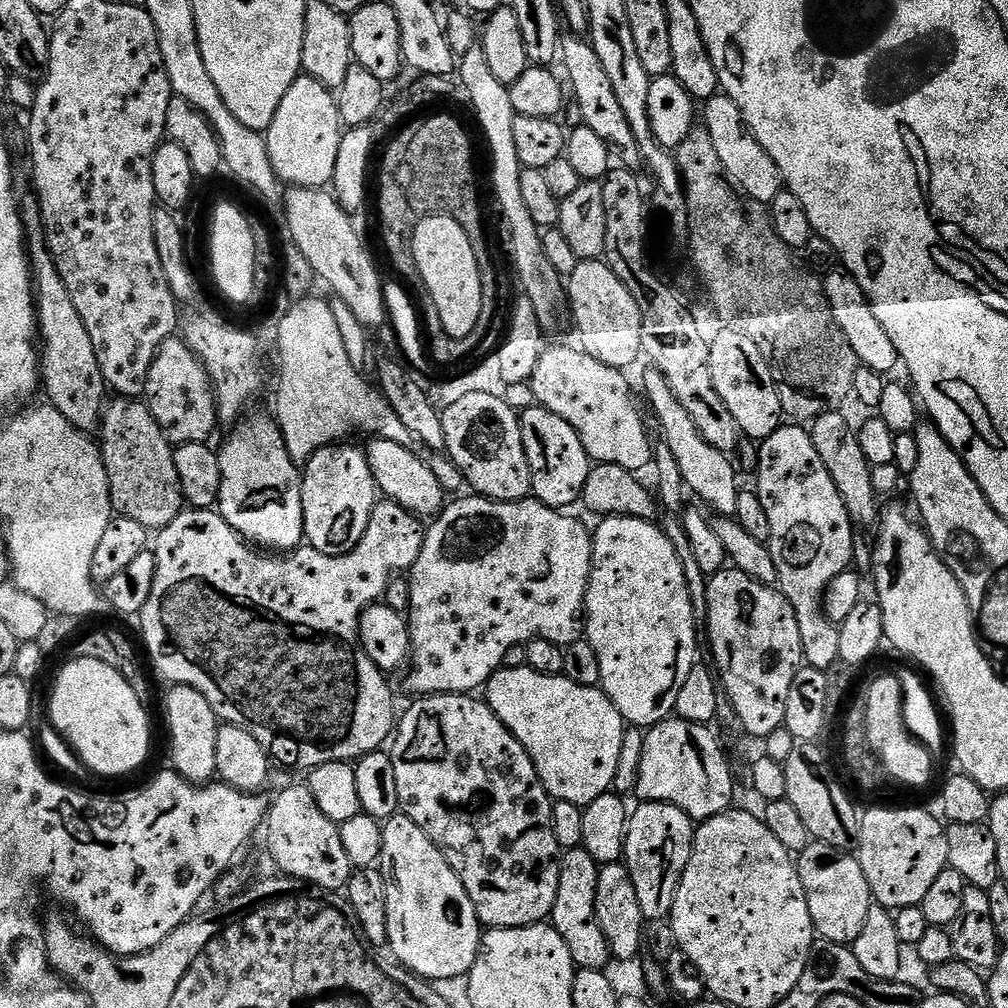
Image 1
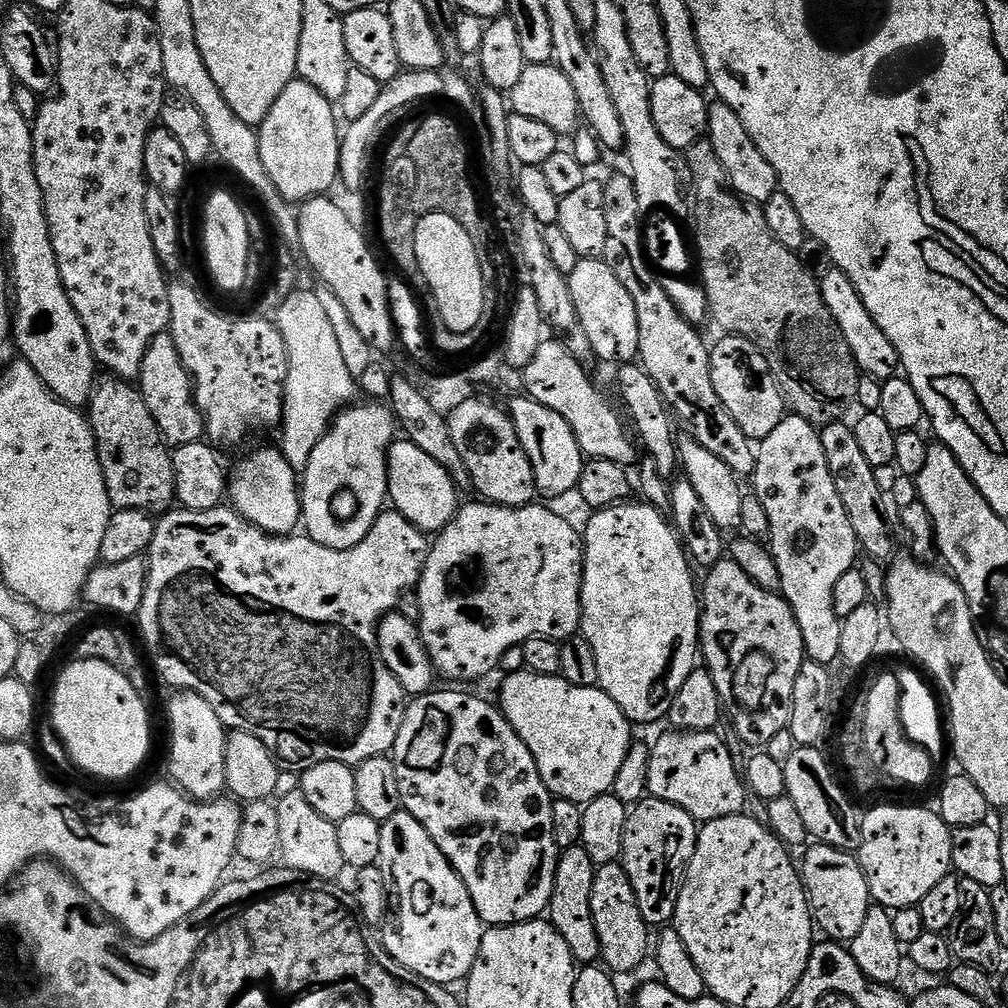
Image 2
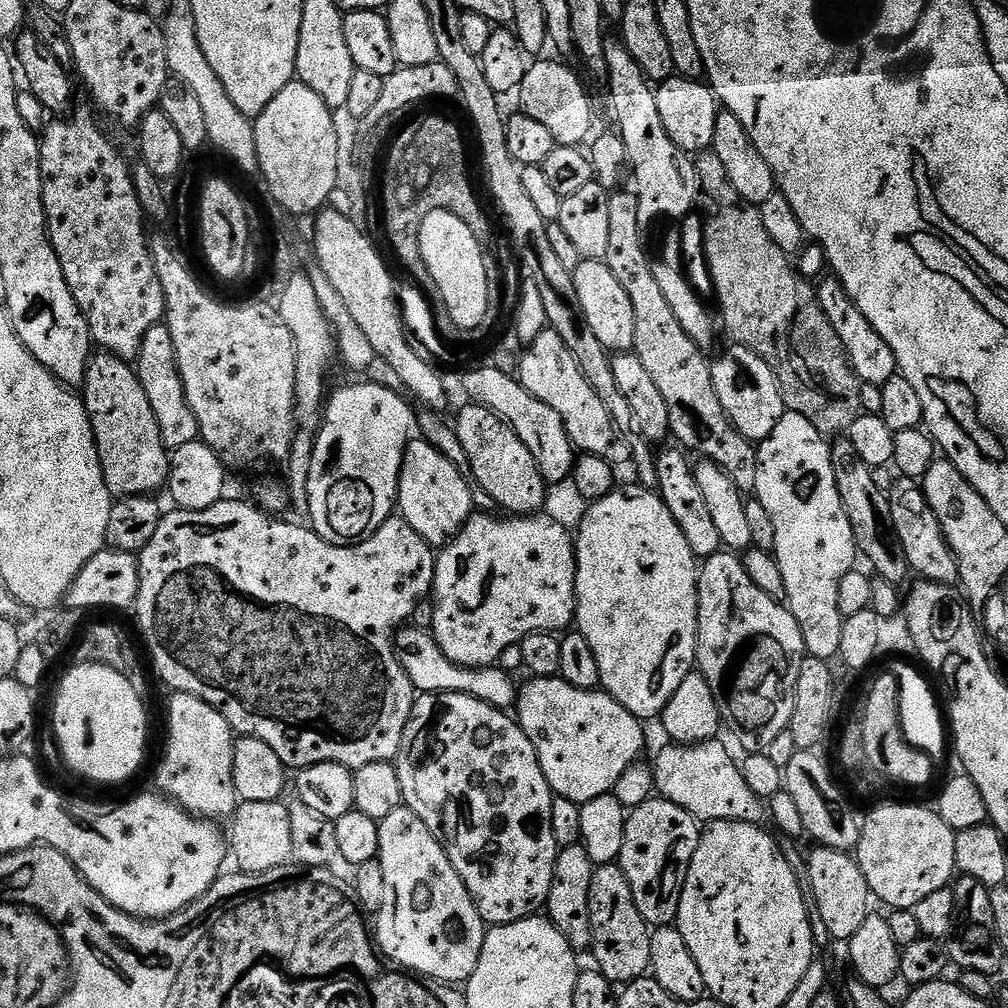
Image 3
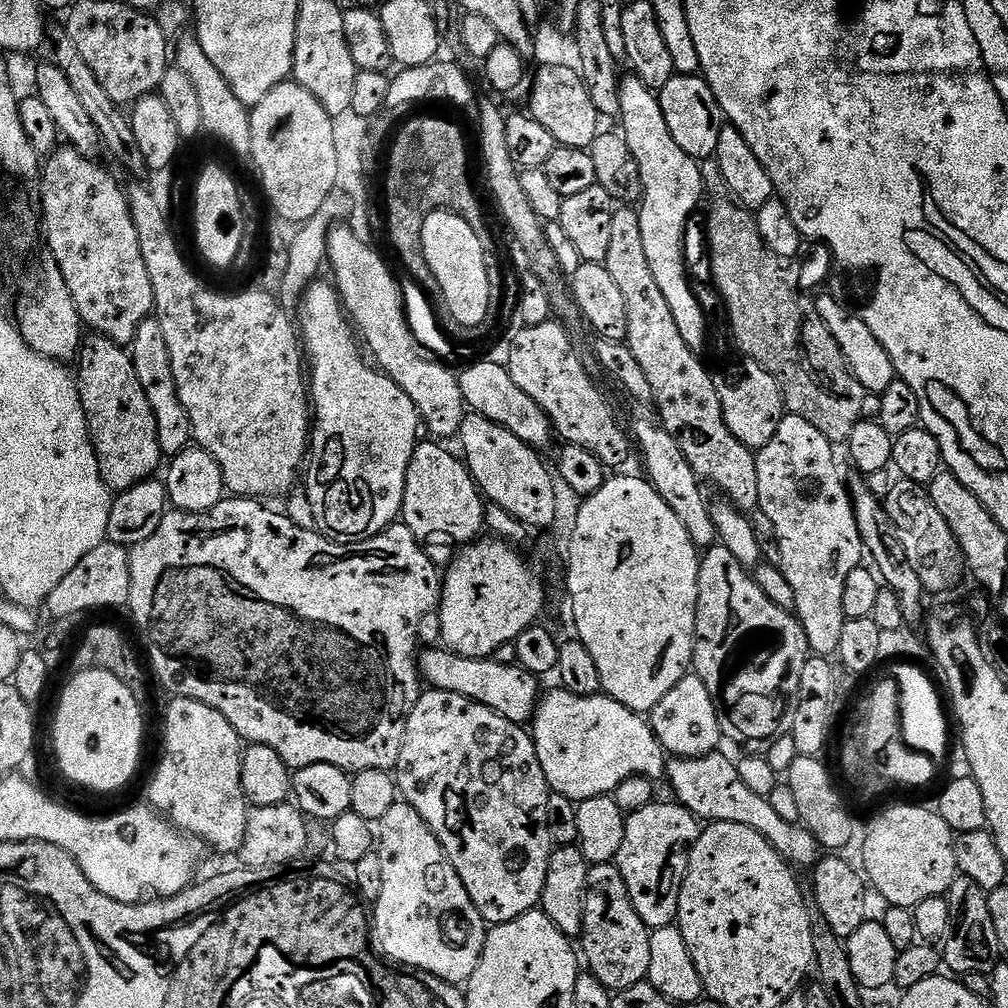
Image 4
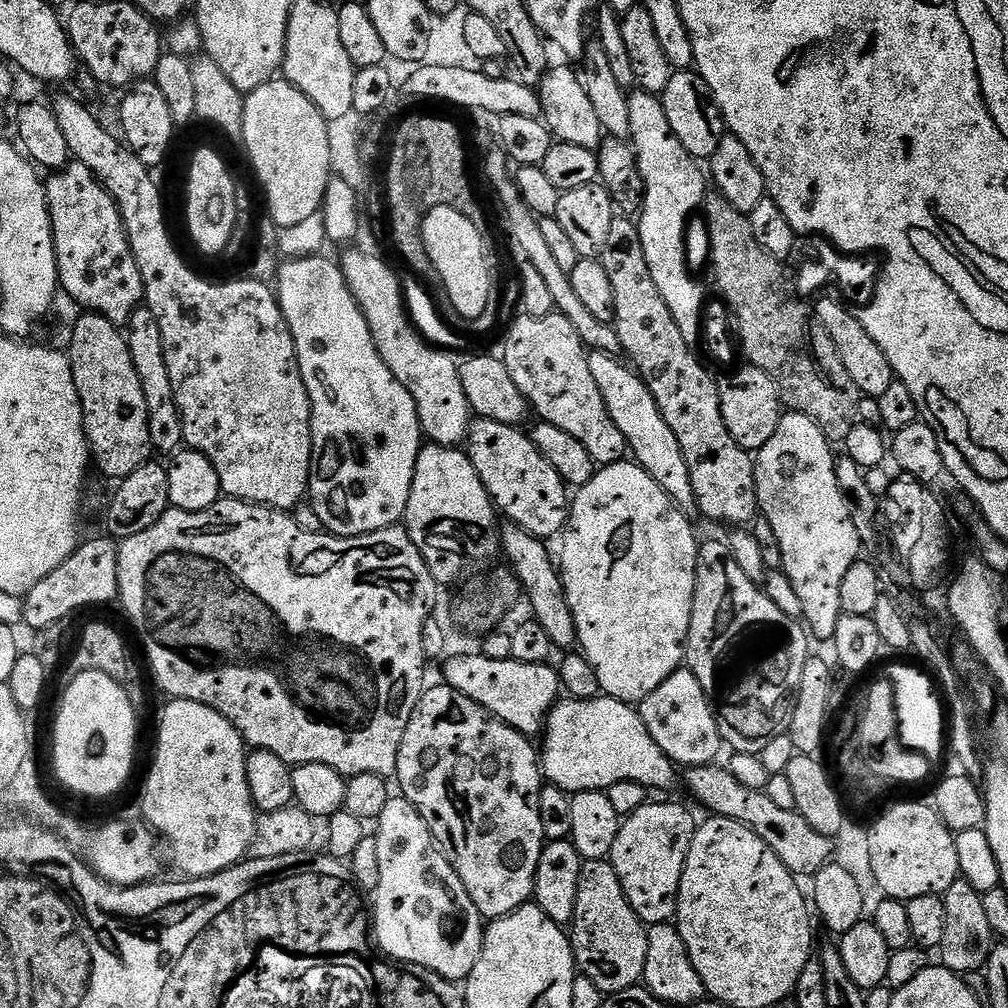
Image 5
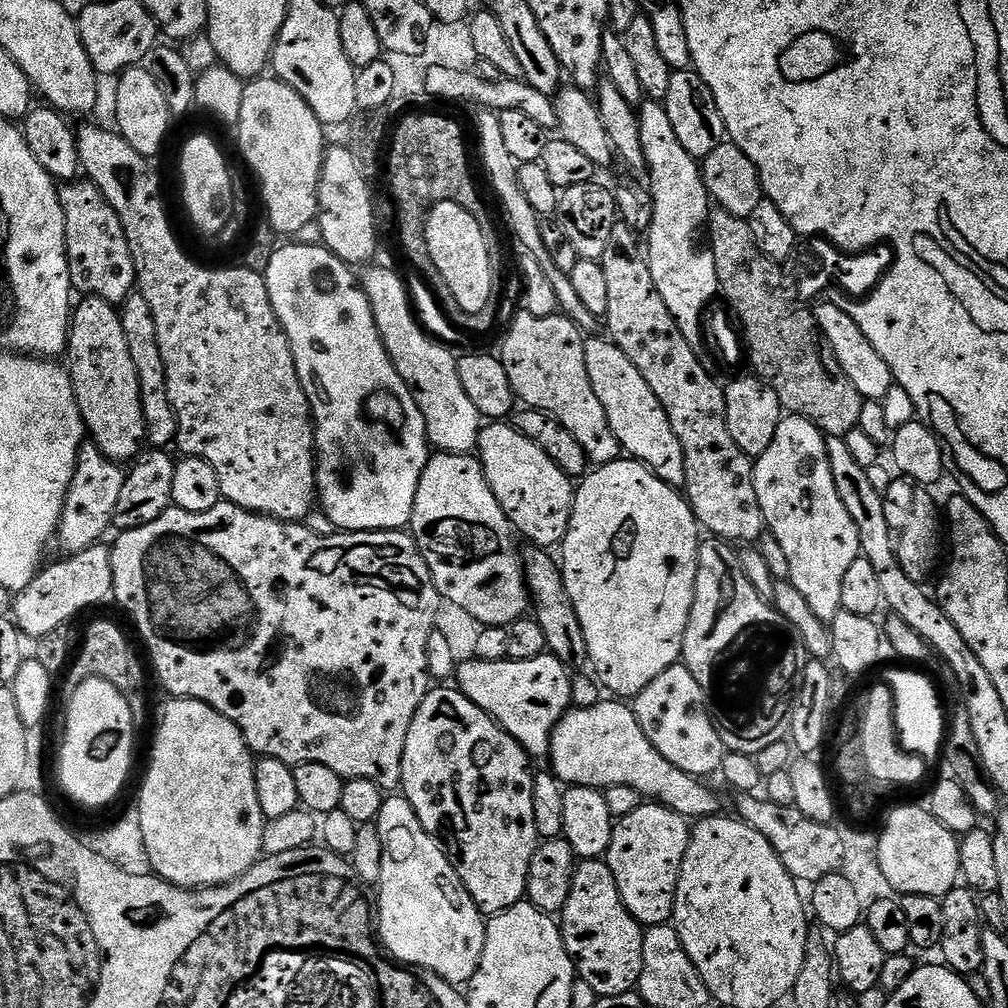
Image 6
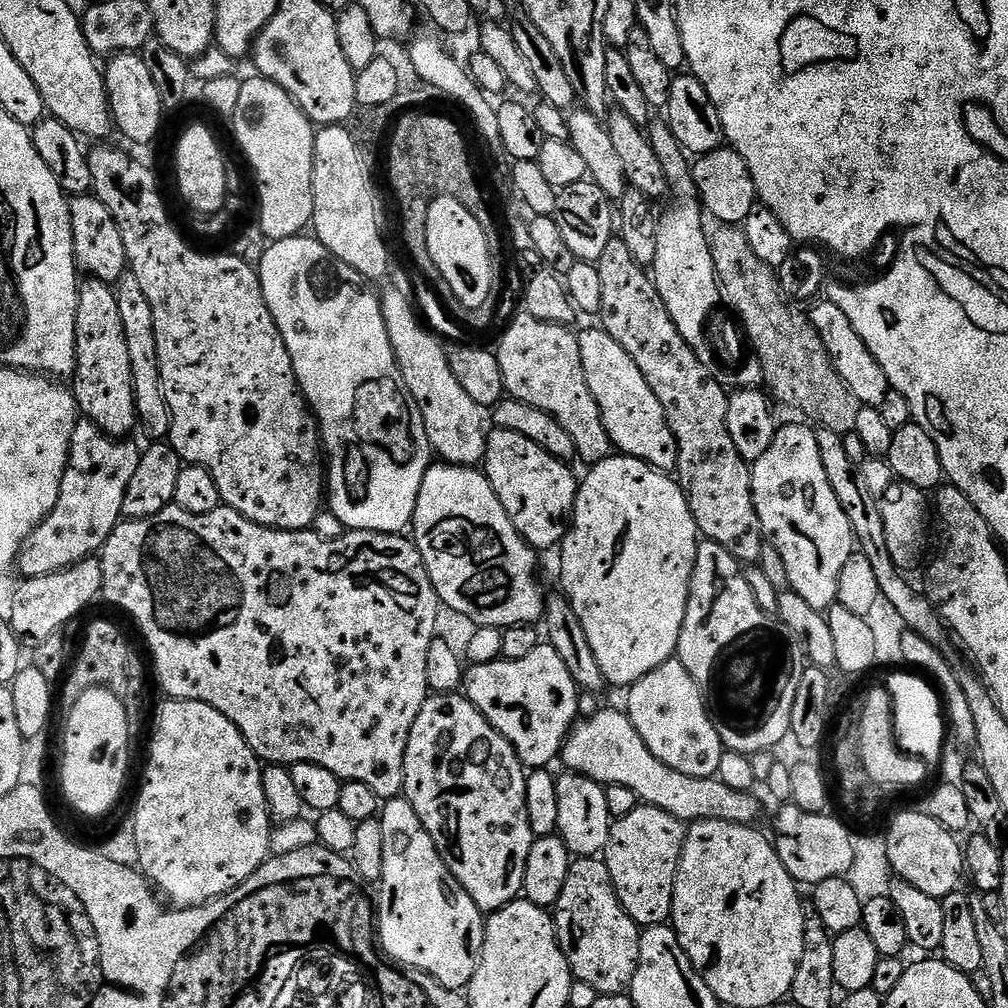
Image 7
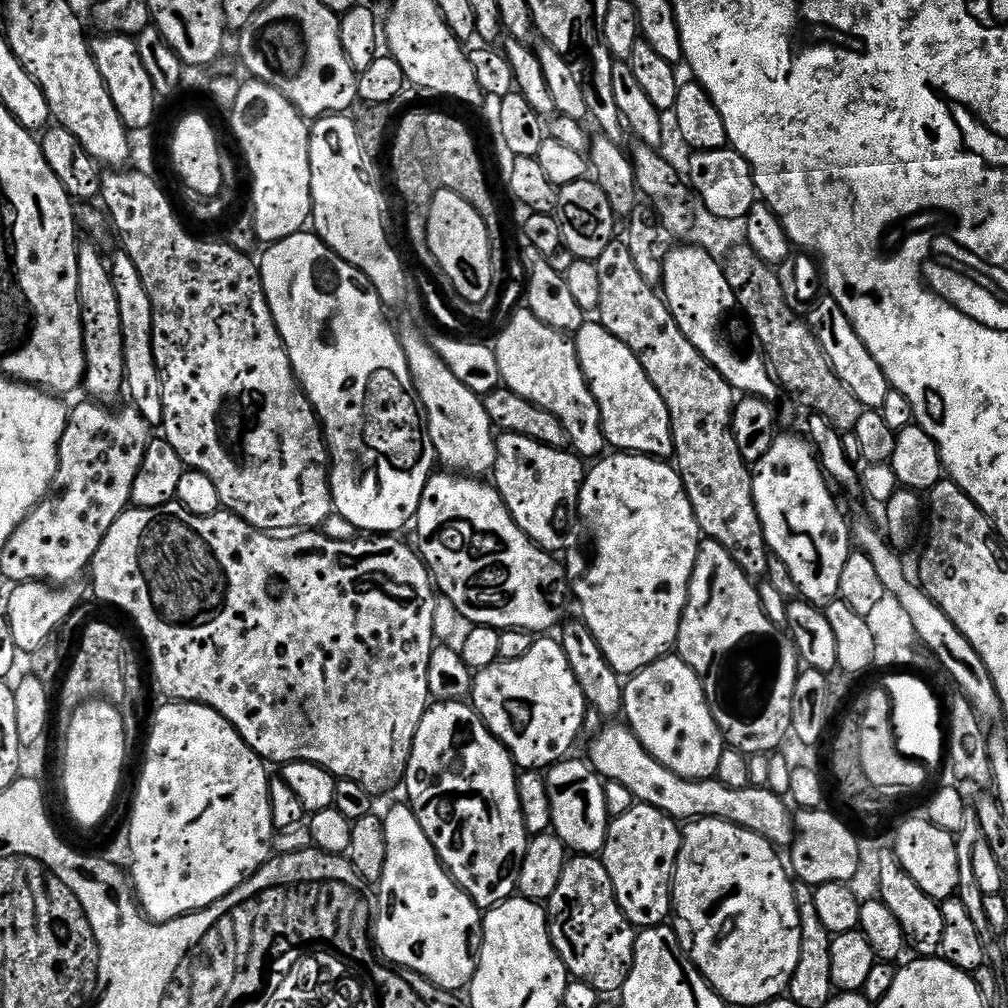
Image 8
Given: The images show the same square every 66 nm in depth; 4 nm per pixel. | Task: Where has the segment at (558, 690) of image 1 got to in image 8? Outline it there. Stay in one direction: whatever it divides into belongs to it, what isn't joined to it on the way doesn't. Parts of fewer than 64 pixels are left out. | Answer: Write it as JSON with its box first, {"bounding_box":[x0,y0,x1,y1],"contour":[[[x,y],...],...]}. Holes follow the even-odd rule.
{"bounding_box":[590,722,796,850],"contour":[[[618,722],[609,723],[612,724],[609,728],[602,729],[593,738],[590,763],[605,781],[626,786],[626,790],[630,790],[633,801],[654,806],[677,822],[725,820],[731,824],[742,826],[762,838],[766,838],[773,846],[780,850],[787,849],[792,844],[793,836],[796,835],[795,822],[793,820],[794,812],[786,803],[785,797],[774,794],[768,787],[754,788],[749,786],[746,788],[731,788],[730,786],[726,786],[718,778],[710,780],[687,780],[686,778],[682,778],[678,774],[674,774],[666,766],[658,763],[642,746],[642,742],[638,742],[638,738],[632,732],[631,728],[625,726],[623,723],[620,723],[621,725],[614,723]]]}

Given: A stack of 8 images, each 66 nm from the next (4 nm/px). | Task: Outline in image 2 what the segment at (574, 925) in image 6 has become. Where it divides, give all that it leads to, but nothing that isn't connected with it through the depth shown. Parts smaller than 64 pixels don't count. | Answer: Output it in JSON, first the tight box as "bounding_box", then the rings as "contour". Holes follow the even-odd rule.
{"bounding_box":[590,863,650,973],"contour":[[[623,863],[601,864],[594,874],[594,887],[590,889],[590,910],[594,914],[594,930],[598,930],[600,960],[613,973],[632,972],[650,956],[650,925],[638,910],[638,898]]]}

